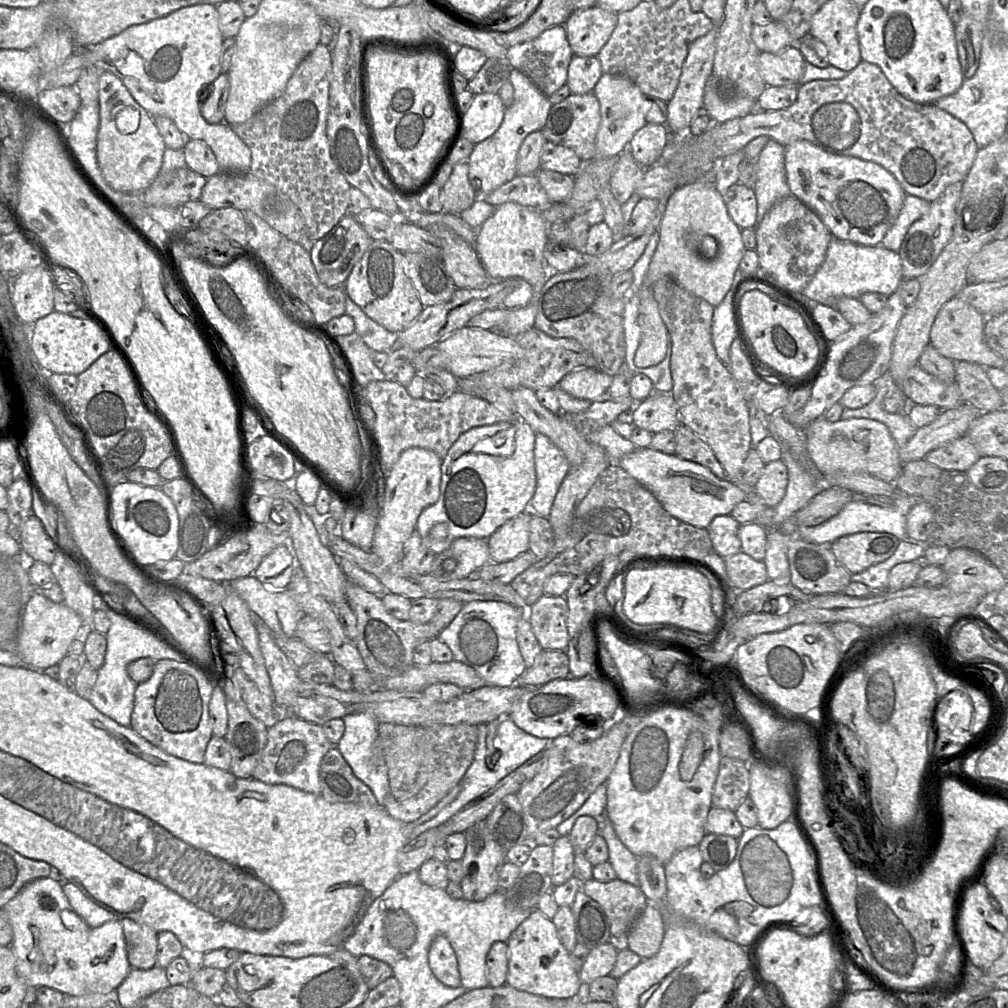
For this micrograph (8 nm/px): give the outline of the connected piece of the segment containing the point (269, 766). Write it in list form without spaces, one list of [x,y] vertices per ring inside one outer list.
[[[283,715],[275,725],[268,728],[267,743],[253,771],[253,778],[264,783],[285,784],[320,795],[320,763],[332,746],[322,725],[307,722],[293,715]]]

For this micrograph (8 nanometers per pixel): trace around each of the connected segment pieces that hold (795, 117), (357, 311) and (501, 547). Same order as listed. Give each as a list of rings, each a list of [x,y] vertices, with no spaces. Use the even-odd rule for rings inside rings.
[[[863,60],[842,79],[813,80],[799,85],[796,101],[786,109],[749,113],[744,117],[712,124],[699,136],[703,140],[713,140],[715,163],[743,149],[758,136],[767,136],[784,147],[796,140],[807,140],[827,152],[879,164],[897,179],[906,194],[929,202],[937,199],[950,184],[965,179],[979,149],[962,121],[935,103],[920,104],[902,96],[877,65]]]
[[[349,297],[346,299],[346,314],[353,318],[355,323],[355,332],[358,334],[364,343],[375,352],[387,352],[390,354],[390,348],[397,341],[398,334],[391,333],[383,326],[379,325],[370,319],[360,307],[358,307]]]
[[[528,509],[508,520],[487,539],[491,563],[504,563],[528,551],[530,519]]]

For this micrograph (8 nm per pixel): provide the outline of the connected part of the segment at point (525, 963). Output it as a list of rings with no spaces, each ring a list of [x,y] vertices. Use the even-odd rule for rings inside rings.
[[[535,908],[511,934],[508,945],[506,984],[533,995],[548,999],[572,998],[585,986],[575,968],[570,952],[562,944],[553,921]]]

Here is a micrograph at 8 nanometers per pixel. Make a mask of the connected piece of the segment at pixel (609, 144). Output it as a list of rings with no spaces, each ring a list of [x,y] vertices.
[[[603,73],[597,82],[594,95],[600,104],[601,123],[596,135],[595,158],[620,155],[627,150],[634,134],[647,124],[647,97],[640,88],[623,75]]]

